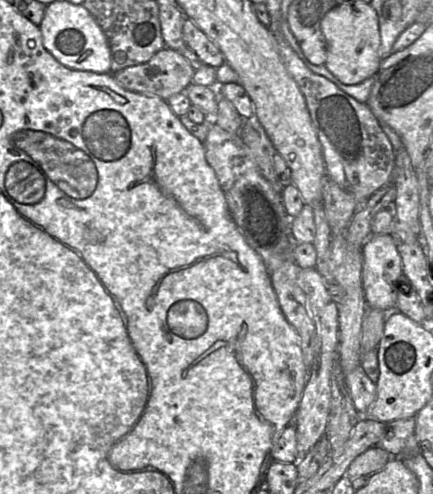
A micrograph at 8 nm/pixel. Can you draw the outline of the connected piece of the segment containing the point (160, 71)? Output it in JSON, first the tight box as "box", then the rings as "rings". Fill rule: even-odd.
{"box":[113,47,195,100],"rings":[[[165,47],[147,62],[113,73],[126,90],[168,100],[191,84],[195,69],[178,51]]]}

